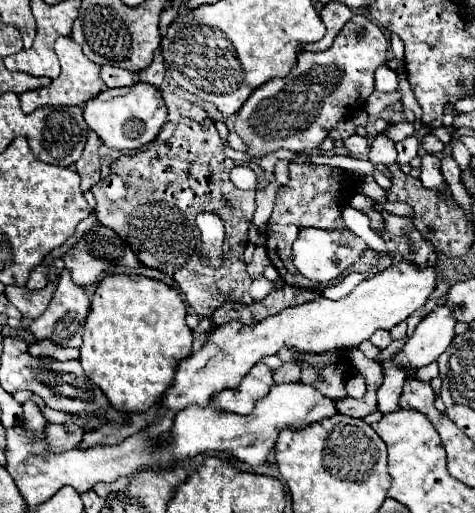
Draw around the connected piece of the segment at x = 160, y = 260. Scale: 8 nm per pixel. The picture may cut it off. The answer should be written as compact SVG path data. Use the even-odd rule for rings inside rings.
M183 118L167 142L135 154L123 154L111 164L111 174L91 188L97 200L95 214L99 224L127 240L145 266L171 276L199 316L211 316L211 312L225 302L253 302L249 296L251 278L243 262L243 250L256 208L257 190L239 190L233 186L229 174L237 164L239 162L223 154L223 142L213 120L193 122ZM199 212L221 214L225 222L227 254L221 268L205 268L199 262L201 240L195 226Z

